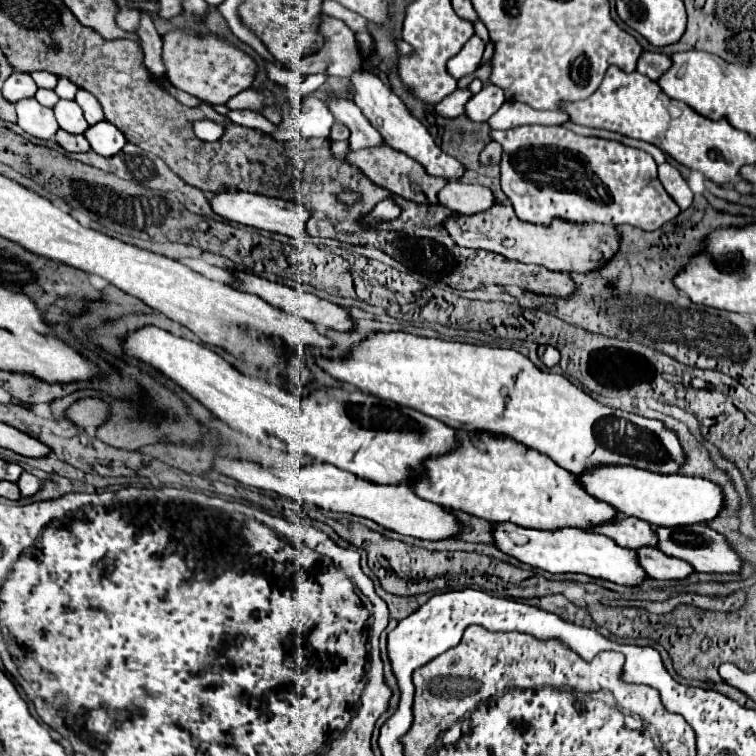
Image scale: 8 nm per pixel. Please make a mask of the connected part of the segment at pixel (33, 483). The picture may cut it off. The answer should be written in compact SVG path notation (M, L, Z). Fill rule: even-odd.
M23 472L21 478L19 478L19 482L17 482L17 486L19 486L19 490L21 490L23 496L33 496L41 488L41 482L31 472Z

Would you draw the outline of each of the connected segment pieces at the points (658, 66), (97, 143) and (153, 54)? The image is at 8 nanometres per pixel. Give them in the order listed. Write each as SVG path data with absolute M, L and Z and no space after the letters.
M643 50L639 60L637 60L637 72L651 78L651 80L657 80L667 68L671 66L671 58L665 56L665 54L657 54L657 52L649 52L649 50Z
M101 120L101 124L93 124L85 130L85 138L89 140L91 148L101 156L113 156L125 146L125 136L119 132L111 122Z
M147 12L141 14L141 26L137 30L137 36L143 42L143 54L145 54L145 66L153 76L163 76L165 66L161 62L161 36L153 26L153 20Z

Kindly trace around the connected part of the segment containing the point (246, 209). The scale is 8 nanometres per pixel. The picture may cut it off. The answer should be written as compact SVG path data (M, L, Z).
M223 188L219 192L213 194L213 198L209 198L209 204L213 208L215 214L231 220L231 222L239 222L239 224L247 224L247 226L255 226L261 230L269 230L269 232L279 232L279 234L287 234L295 240L305 238L305 222L309 220L309 210L303 208L299 202L293 200L279 200L279 198L267 198L263 194L253 194L253 192L243 192L243 190L229 190Z

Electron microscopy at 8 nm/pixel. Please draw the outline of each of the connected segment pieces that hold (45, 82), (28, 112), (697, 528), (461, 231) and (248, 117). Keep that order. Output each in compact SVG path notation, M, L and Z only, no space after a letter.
M33 72L31 76L39 88L55 88L57 86L57 76L51 76L51 72Z
M35 98L19 100L17 104L17 124L31 136L49 140L59 130L59 124L53 116L53 108L39 104Z
M705 524L679 526L679 528L655 528L655 534L659 536L657 548L661 552L665 552L667 556L685 560L697 572L739 572L739 566L741 566L739 556L727 546L721 534L717 534L715 530L711 530Z
M495 202L487 212L477 212L473 216L467 214L453 214L443 222L443 228L449 232L455 244L463 248L483 248L497 252L509 260L517 262L527 262L527 264L539 264L549 270L559 270L559 272L589 272L607 262L619 246L619 234L615 232L613 226L605 224L571 224L571 220L551 220L551 224L527 224L519 220L511 208L511 204L503 206Z
M231 110L231 112L227 114L227 118L233 120L235 124L241 124L241 126L259 128L259 130L263 130L263 132L267 132L267 134L275 132L275 128L277 128L277 126L275 126L273 122L269 122L263 114L253 112L253 110Z

